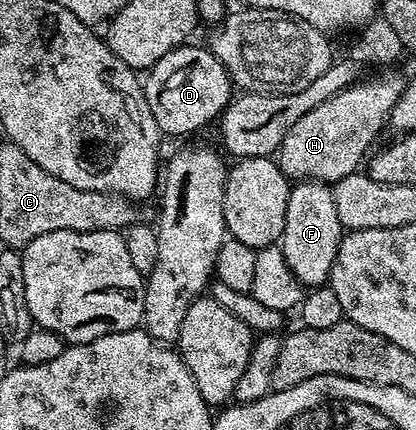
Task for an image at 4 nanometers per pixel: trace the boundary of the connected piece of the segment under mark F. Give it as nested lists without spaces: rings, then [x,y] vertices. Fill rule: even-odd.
[[[321,181],[297,182],[288,195],[288,211],[284,219],[280,248],[292,275],[296,275],[303,287],[329,282],[332,263],[343,236],[340,215],[336,215],[333,188]]]

